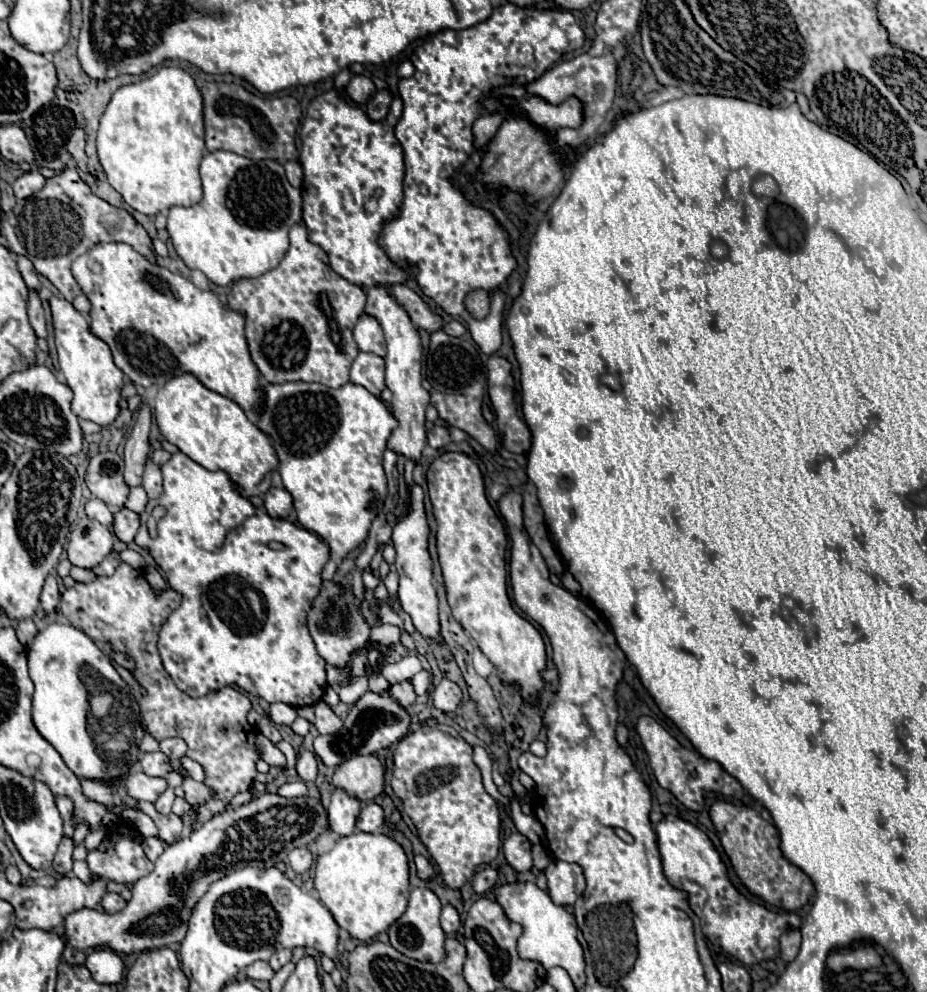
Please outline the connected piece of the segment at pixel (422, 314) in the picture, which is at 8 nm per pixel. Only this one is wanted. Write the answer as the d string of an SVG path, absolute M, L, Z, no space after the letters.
M393 286L391 294L397 298L399 304L405 306L409 318L413 320L413 324L417 324L419 328L431 332L437 332L443 328L443 318L439 314L435 314L433 310L429 310L429 306L421 300L419 294L415 294L411 288L407 286Z

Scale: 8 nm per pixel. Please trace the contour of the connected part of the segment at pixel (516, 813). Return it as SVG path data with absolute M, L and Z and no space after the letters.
M530 793L519 796L519 801L514 800L511 802L511 818L515 822L515 828L527 836L533 844L539 844L543 842L543 824L535 818L535 816L527 816L523 814L521 809L521 802L530 803L532 801L532 796Z

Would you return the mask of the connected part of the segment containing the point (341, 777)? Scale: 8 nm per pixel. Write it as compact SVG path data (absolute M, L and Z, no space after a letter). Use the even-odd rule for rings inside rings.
M355 756L337 766L333 784L345 788L345 792L353 792L361 802L371 802L383 792L385 770L377 756Z

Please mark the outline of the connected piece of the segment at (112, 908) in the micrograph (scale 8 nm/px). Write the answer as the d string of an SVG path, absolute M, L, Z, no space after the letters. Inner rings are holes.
M107 892L107 894L103 896L103 900L101 900L101 906L103 906L103 910L105 910L105 912L113 914L113 912L123 910L125 900L123 900L119 894L115 894L115 892Z

